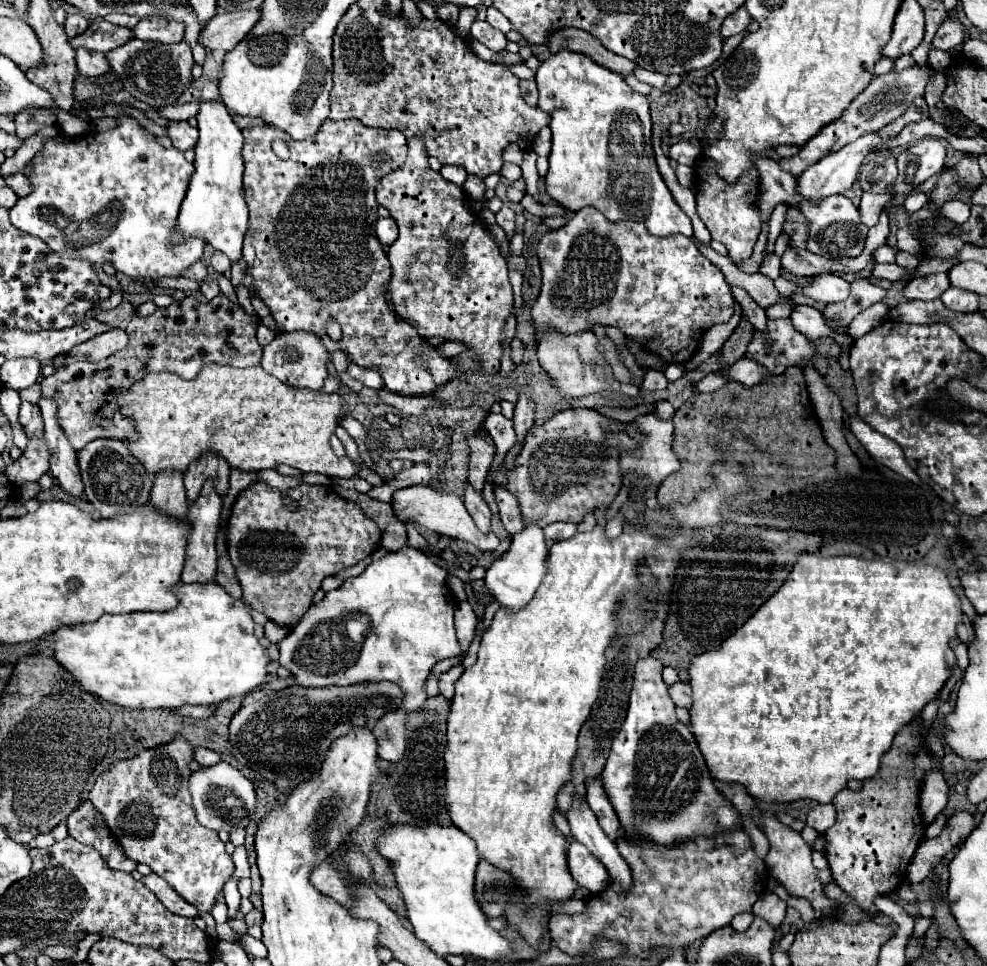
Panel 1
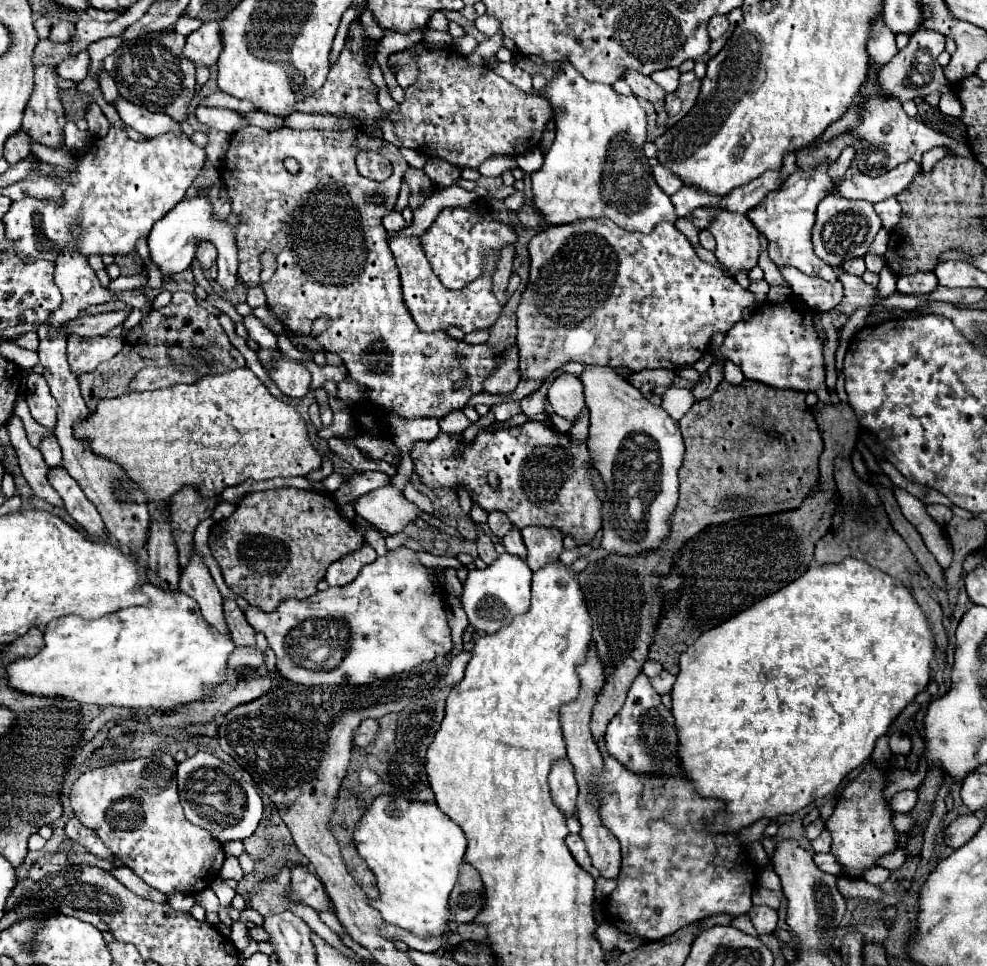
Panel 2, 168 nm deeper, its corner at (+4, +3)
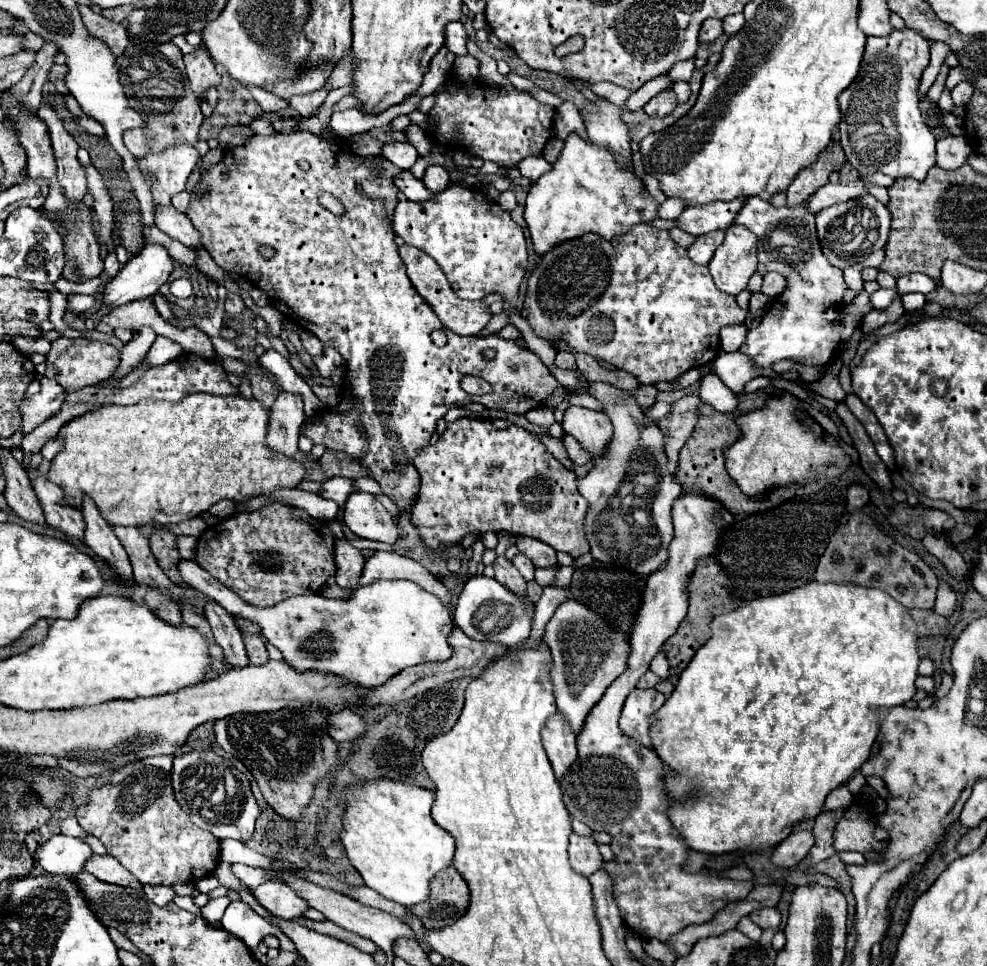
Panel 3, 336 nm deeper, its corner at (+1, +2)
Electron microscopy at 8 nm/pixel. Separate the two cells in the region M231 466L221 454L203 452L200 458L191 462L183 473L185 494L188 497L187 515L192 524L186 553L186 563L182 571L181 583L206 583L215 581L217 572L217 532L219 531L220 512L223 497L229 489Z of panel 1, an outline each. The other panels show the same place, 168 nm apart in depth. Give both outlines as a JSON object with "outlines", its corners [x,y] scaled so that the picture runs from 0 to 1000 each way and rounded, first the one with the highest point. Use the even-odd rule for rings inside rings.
{"outlines":[[[[215,467],[206,468],[203,474],[194,478],[185,490],[185,500],[190,521],[197,521],[204,511],[208,498],[215,495],[219,501],[219,509],[227,514],[232,506],[232,496],[234,482],[224,470]]],[[[213,495],[205,503],[201,517],[191,523],[189,533],[195,542],[188,572],[188,583],[184,591],[183,604],[209,604],[218,601],[220,592],[220,551],[226,514],[219,509],[219,501]]]]}

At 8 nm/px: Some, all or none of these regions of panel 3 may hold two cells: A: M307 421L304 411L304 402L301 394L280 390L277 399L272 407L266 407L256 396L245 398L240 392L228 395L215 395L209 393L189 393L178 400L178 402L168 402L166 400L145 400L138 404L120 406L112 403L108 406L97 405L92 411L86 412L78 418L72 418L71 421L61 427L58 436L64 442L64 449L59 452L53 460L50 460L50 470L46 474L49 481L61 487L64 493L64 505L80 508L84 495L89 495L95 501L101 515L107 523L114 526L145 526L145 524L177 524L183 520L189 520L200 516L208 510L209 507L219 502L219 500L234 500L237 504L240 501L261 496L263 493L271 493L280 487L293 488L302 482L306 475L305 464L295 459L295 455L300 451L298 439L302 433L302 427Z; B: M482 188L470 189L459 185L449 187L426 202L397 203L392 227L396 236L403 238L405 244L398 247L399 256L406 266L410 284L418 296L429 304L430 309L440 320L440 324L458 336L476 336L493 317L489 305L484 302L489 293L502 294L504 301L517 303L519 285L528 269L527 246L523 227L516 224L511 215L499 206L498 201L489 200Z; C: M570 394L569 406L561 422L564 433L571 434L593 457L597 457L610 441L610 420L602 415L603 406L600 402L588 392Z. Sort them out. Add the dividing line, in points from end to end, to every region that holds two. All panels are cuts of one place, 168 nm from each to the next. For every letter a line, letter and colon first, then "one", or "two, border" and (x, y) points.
A: two, border (271, 407), (264, 441), (274, 451), (293, 457)
B: two, border (405, 243), (424, 251), (440, 267), (448, 284), (460, 297), (469, 300), (483, 299)
C: two, border (569, 405), (582, 405), (601, 412)

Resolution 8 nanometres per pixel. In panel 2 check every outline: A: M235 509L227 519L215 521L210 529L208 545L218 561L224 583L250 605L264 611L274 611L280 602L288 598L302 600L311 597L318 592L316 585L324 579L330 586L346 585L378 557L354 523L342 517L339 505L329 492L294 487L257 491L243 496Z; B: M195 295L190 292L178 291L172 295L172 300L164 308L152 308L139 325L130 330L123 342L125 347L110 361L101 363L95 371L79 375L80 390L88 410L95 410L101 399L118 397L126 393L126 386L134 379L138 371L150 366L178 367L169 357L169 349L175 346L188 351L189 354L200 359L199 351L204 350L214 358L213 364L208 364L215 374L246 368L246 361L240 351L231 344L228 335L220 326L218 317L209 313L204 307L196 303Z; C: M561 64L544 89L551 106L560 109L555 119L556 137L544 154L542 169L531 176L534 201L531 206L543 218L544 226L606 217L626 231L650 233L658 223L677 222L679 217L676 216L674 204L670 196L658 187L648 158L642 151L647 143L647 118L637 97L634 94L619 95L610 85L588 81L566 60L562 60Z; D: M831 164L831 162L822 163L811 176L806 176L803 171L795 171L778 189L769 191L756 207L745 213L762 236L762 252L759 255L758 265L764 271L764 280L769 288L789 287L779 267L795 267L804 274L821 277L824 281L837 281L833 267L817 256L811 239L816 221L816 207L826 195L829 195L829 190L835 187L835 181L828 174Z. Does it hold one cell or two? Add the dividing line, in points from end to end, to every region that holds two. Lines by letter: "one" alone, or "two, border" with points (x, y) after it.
A: two, border (364, 540), (357, 549), (338, 558), (326, 570), (325, 578)
B: one
C: one
D: two, border (762, 237), (766, 240), (767, 256), (778, 268)

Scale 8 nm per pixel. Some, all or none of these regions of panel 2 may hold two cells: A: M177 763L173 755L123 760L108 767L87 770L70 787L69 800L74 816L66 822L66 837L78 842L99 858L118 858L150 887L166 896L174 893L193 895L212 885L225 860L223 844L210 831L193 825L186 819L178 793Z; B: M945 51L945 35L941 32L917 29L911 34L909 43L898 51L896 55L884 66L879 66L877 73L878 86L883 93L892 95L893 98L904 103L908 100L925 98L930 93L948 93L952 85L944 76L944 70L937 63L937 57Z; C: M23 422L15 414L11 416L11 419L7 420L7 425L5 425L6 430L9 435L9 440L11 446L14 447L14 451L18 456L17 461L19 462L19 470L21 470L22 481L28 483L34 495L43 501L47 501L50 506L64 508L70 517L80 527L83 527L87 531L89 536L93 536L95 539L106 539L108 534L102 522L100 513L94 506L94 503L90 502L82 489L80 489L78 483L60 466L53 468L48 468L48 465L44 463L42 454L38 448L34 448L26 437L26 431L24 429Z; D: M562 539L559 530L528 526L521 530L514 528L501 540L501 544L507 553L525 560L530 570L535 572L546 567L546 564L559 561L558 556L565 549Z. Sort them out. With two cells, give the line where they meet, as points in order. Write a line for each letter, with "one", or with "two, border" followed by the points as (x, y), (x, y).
A: two, border (74, 816), (97, 835), (114, 857)
B: one
C: two, border (49, 468), (47, 473), (49, 484), (61, 498), (64, 507)
D: two, border (520, 530), (521, 540), (526, 549), (525, 559)

